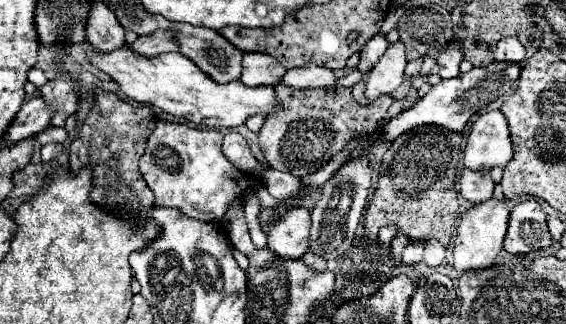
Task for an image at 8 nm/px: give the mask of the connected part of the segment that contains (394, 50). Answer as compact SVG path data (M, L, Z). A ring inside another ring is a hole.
M401 41L389 45L385 55L379 59L379 63L367 75L365 97L373 101L379 95L393 93L405 81L405 75L403 75L405 65L407 65L405 45L401 45Z

